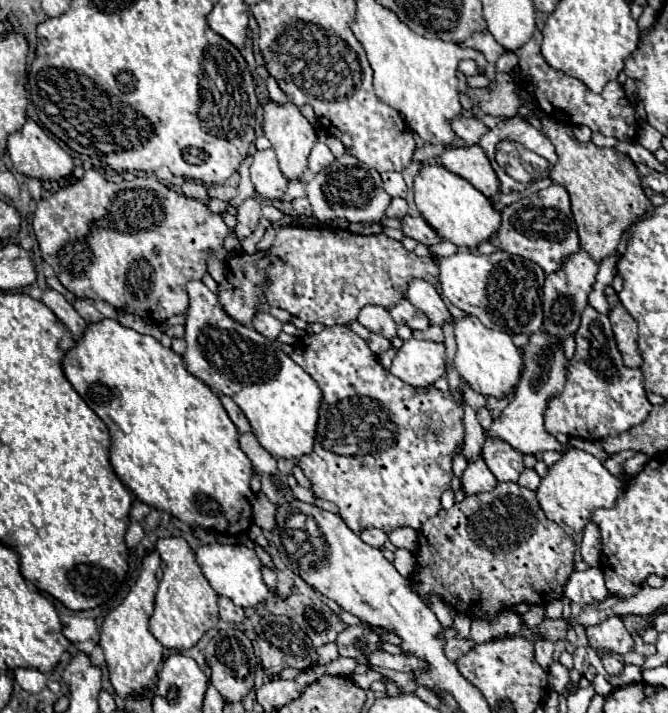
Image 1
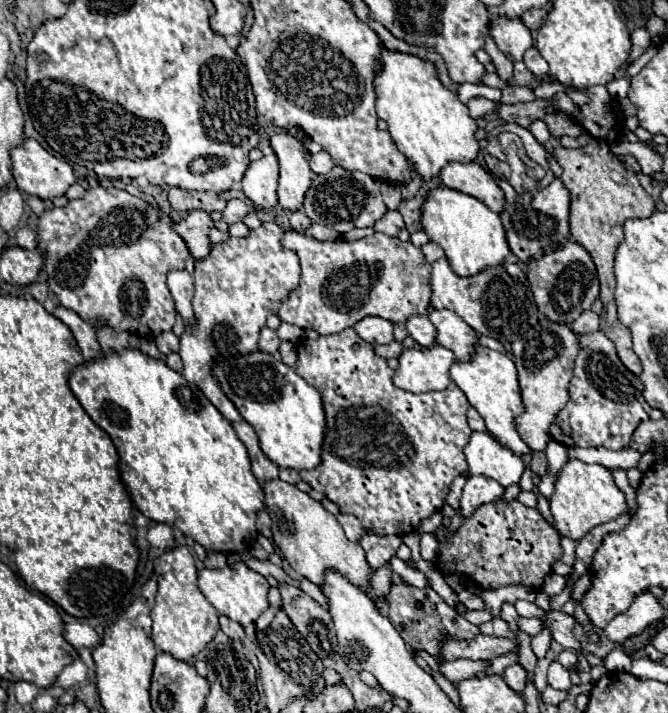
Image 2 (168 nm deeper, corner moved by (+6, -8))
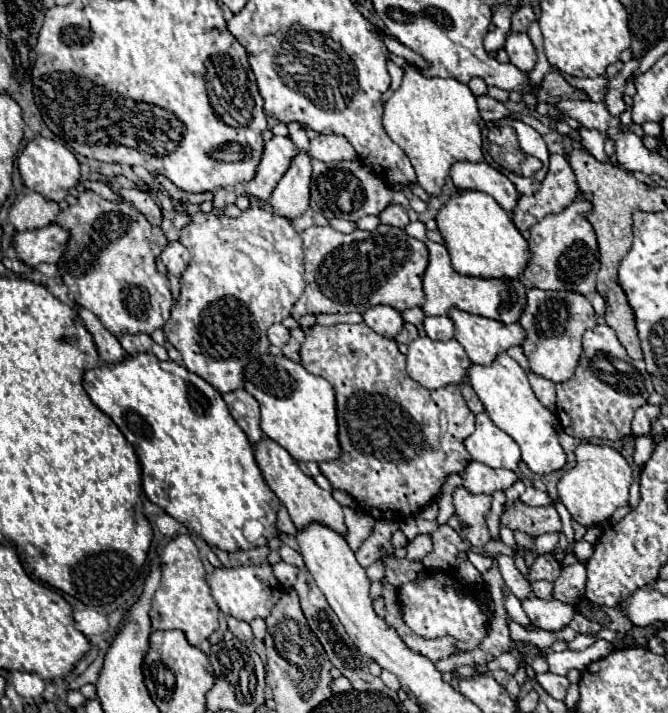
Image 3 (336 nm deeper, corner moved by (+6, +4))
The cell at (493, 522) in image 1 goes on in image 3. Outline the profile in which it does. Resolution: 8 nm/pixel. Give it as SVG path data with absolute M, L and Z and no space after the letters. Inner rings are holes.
M520 500L512 502L510 506L504 506L500 514L500 524L508 526L514 532L520 530L530 538L538 538L542 534L554 534L562 530L562 522L554 506L534 508Z

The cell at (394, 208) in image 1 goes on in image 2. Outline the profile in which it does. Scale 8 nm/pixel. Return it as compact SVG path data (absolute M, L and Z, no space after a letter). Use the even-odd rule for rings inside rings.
M390 210L386 212L384 218L380 218L376 224L374 224L374 230L376 232L382 232L382 234L388 234L388 236L398 236L398 232L404 228L404 220L400 216L398 210Z

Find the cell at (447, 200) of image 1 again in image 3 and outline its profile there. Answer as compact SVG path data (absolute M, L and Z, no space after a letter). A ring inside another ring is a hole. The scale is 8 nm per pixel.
M458 190L436 214L438 230L450 252L452 268L466 276L520 276L530 254L528 244L514 226L510 214L486 192Z

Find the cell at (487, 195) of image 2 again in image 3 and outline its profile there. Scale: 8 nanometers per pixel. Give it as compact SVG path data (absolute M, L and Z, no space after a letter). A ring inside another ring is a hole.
M456 162L450 168L450 178L460 190L480 190L490 194L504 210L512 210L518 200L514 184L486 162Z

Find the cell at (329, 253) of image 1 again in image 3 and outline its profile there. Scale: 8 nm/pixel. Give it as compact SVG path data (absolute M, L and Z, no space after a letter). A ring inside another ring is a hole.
M380 224L374 232L354 230L350 234L342 234L332 230L330 226L312 226L300 232L304 240L304 254L306 254L306 290L292 306L290 316L300 318L304 314L346 314L346 312L360 312L364 314L372 306L386 304L396 308L398 312L406 308L416 308L424 304L422 292L422 276L428 266L428 250L424 242L408 236L404 230Z

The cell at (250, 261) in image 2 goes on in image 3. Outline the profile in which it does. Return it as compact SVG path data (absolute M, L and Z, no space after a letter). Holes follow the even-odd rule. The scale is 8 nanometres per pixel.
M248 208L244 210L238 218L228 218L228 216L214 216L214 214L204 214L204 212L198 212L194 214L192 222L188 226L184 226L180 230L180 242L190 250L190 256L192 256L192 262L188 264L188 268L184 270L184 276L180 278L180 298L176 302L176 306L172 308L172 316L170 320L164 324L164 334L168 338L168 342L182 354L182 360L184 360L184 366L202 376L208 384L212 384L220 394L228 394L228 392L234 392L238 388L242 388L242 368L244 364L248 362L246 360L246 352L256 352L256 354L264 354L268 352L268 338L266 338L266 330L268 326L276 324L276 322L282 322L286 316L290 316L290 308L292 304L300 298L300 294L304 292L304 252L302 252L302 240L298 236L298 232L292 228L290 220L288 218L282 218L282 216L276 216L264 208Z

